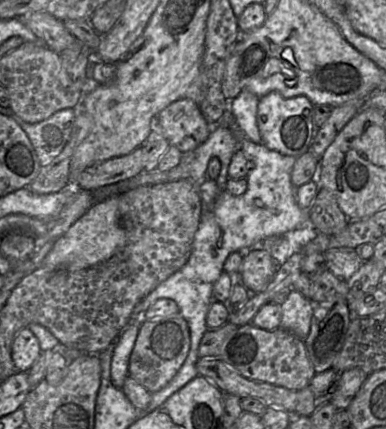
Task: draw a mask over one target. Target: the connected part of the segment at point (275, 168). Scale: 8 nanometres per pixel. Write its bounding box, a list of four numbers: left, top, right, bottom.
[132,110,313,413]

